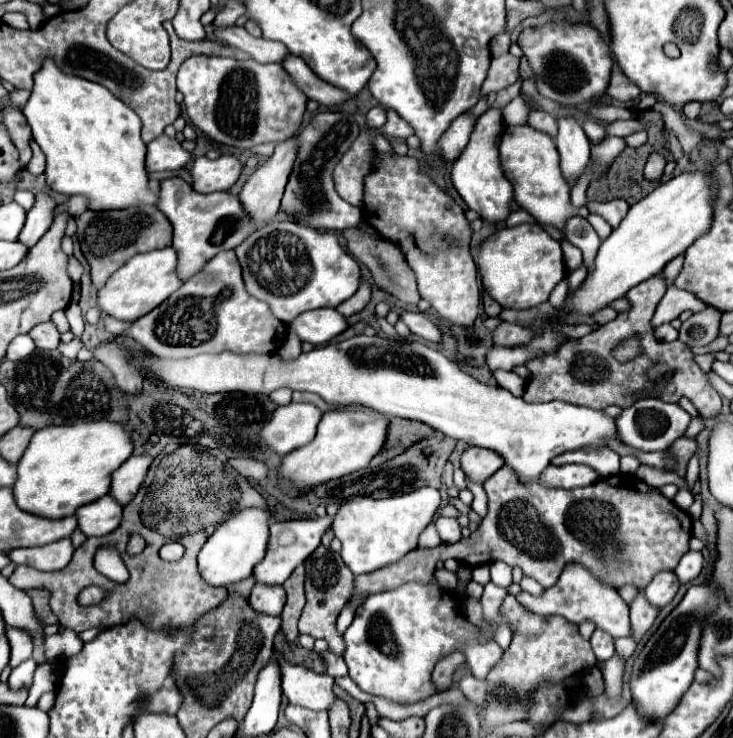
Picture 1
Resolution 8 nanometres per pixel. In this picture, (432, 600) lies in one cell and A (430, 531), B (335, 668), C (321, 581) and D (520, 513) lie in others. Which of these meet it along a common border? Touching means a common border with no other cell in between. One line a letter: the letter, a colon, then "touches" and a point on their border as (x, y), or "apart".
A: apart
B: touches (346, 665)
C: touches (345, 644)
D: touches (400, 585)

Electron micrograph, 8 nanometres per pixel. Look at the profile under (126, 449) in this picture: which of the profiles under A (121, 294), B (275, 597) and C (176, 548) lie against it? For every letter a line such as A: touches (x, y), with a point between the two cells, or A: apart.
A: apart
B: apart
C: apart

